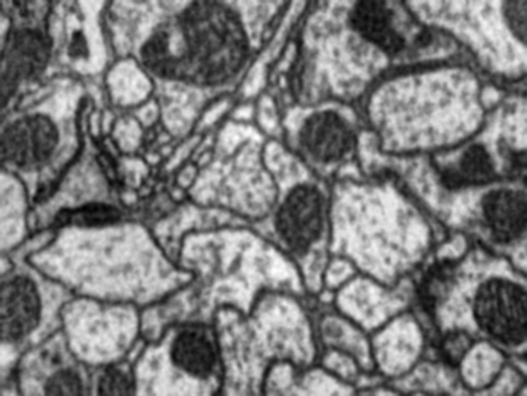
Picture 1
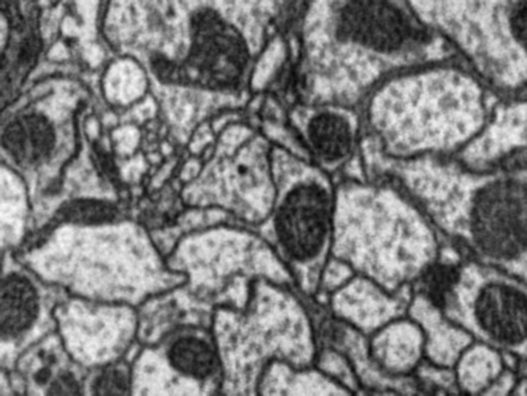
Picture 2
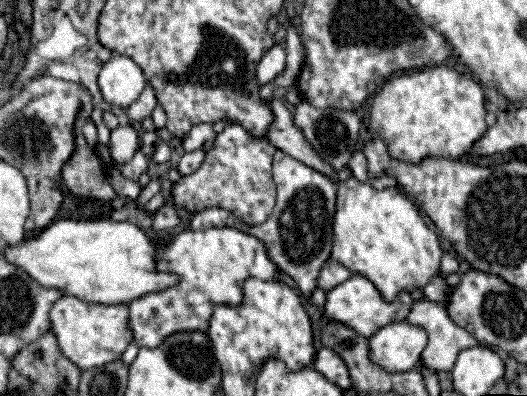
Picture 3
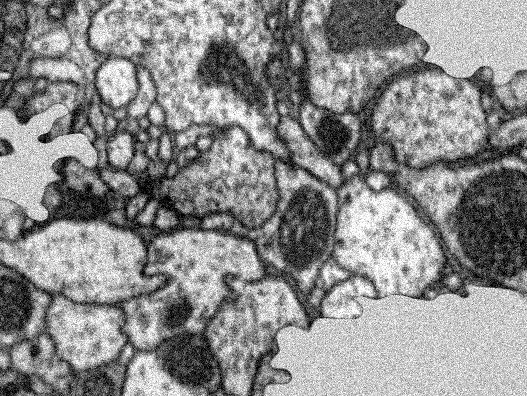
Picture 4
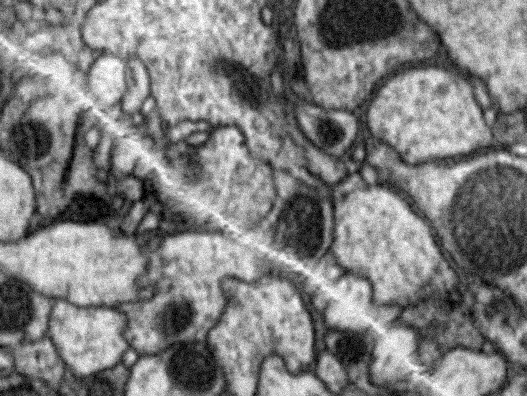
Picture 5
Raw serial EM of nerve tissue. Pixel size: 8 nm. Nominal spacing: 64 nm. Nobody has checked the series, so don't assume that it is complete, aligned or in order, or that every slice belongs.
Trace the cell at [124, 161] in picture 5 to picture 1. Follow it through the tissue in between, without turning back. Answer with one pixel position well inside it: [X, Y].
[127, 135]

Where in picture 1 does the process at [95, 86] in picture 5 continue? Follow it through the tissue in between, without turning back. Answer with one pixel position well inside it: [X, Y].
[130, 86]

